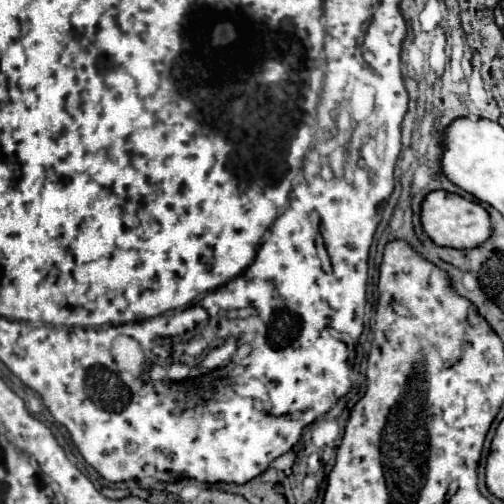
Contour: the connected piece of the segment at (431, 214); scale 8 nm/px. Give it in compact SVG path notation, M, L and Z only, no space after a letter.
M432 191L424 197L422 209L420 209L420 223L422 223L424 233L436 245L454 247L454 249L476 247L478 243L484 243L492 233L490 215L482 205L474 201L466 201L464 197L456 193L448 193L448 191Z

